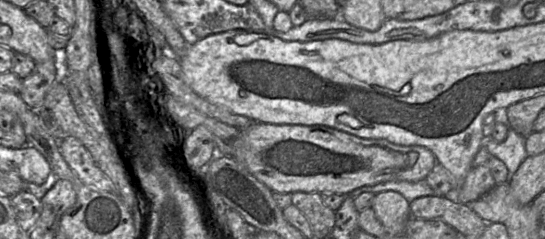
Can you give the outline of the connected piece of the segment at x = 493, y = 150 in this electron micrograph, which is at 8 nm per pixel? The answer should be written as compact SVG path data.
M509 129L507 137L502 142L486 139L484 146L478 151L473 160L473 166L487 164L490 156L501 160L507 167L510 174L514 174L521 163L528 157L525 149L525 138Z

